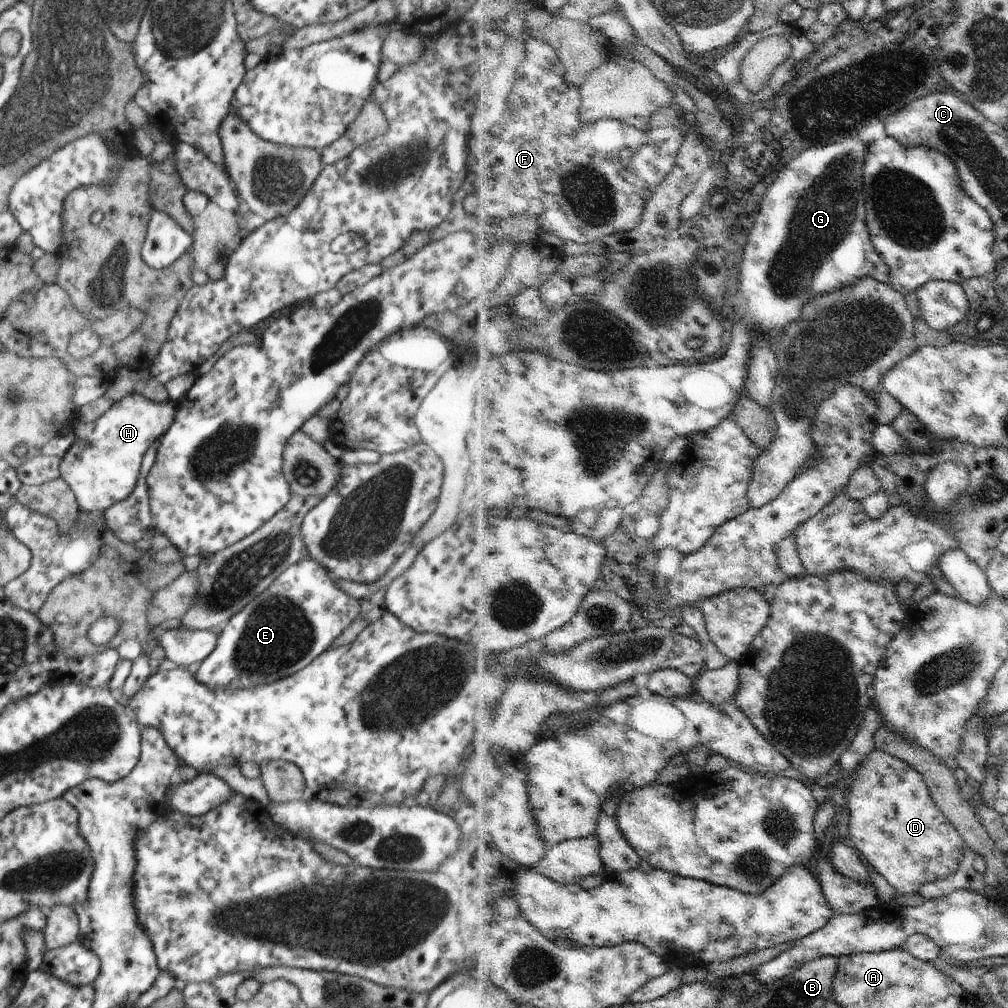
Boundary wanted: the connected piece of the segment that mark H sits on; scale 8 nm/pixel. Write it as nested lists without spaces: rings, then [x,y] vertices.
[[[131,393],[115,402],[94,422],[74,426],[74,442],[61,459],[60,478],[71,486],[82,511],[102,514],[136,488],[146,450],[170,428],[177,413],[176,400],[157,402]]]

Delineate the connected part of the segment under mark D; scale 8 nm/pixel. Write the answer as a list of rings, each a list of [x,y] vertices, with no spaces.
[[[876,748],[855,770],[852,778],[850,840],[900,894],[919,892],[920,885],[948,878],[959,869],[963,862],[965,840],[939,809],[926,779],[916,767],[891,752]]]

